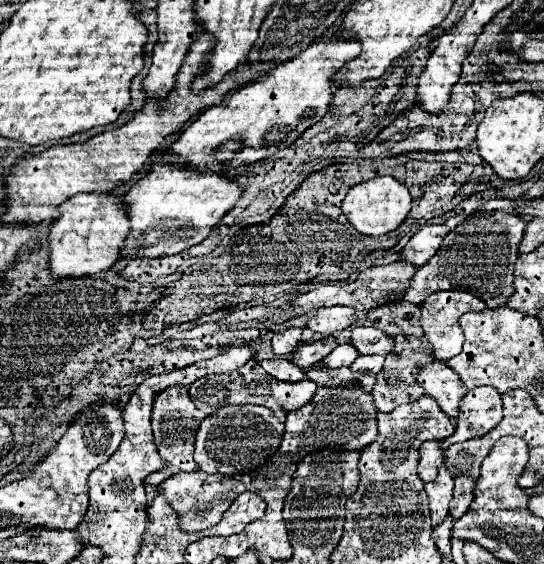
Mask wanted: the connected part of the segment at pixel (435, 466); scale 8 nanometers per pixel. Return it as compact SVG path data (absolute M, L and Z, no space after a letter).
M424 442L420 450L420 464L418 474L424 482L432 482L438 476L438 470L444 464L444 450L440 448L440 442Z

